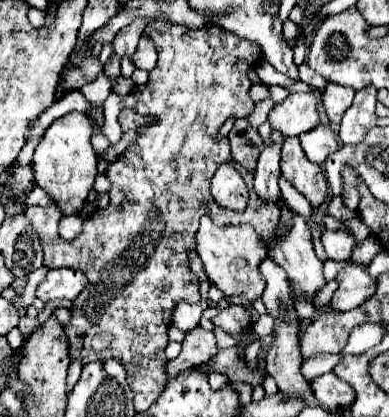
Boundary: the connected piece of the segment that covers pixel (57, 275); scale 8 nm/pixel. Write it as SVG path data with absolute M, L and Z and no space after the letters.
M57 268L57 270L49 270L47 278L37 288L37 296L43 302L55 298L75 300L85 286L87 286L87 276L81 270Z

